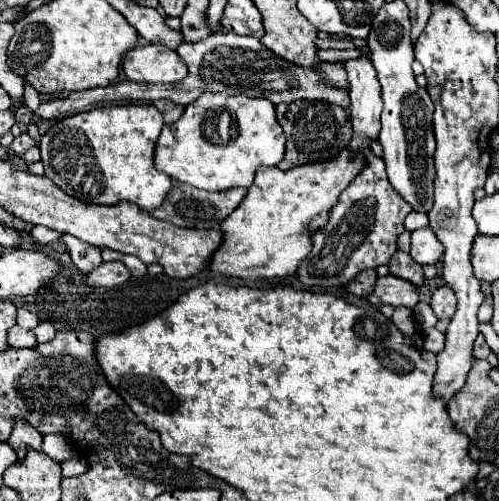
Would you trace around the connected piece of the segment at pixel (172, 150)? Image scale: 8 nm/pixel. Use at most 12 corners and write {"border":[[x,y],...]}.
{"border":[[204,93],[162,127],[154,167],[248,189],[284,157],[264,97]]}

